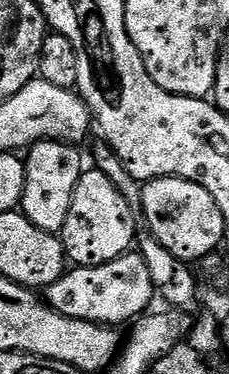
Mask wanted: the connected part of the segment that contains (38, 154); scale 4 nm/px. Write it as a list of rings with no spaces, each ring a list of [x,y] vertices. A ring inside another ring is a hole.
[[[37,142],[26,154],[26,184],[22,212],[38,228],[51,234],[63,231],[66,216],[70,212],[74,188],[82,173],[80,154],[76,150],[79,149],[67,142]]]

